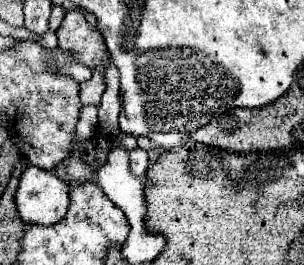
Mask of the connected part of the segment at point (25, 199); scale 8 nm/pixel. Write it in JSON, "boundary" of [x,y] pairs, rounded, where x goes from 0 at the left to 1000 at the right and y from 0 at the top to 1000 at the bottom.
{"boundary":[[[86,626],[53,725],[53,785],[86,845],[171,853],[224,800],[224,694],[171,649]]]}

